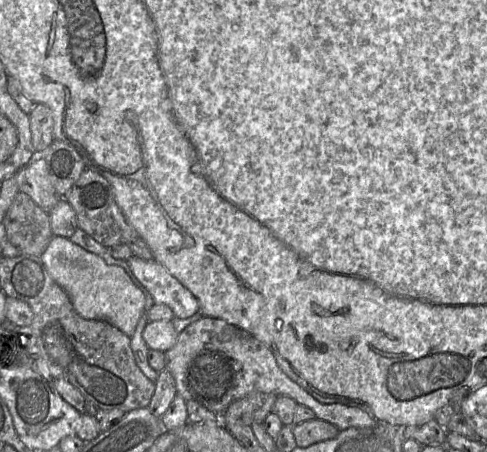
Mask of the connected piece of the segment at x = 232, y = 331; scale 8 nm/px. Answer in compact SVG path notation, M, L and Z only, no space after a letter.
M203 316L180 332L176 344L165 352L165 368L172 374L175 380L178 395L186 401L194 400L198 402L217 415L222 415L235 400L244 398L254 392L262 392L272 393L277 396L289 396L294 399L297 404L312 409L315 413L315 418L335 425L340 431L350 427L370 428L378 423L374 417L360 408L341 403L327 404L319 402L311 393L290 379L281 370L273 351L268 346L250 333L221 319Z

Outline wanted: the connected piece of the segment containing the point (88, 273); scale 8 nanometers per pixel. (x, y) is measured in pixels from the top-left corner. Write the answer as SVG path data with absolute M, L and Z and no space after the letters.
M52 236L40 258L82 318L105 320L128 337L134 334L141 316L145 314L145 295L121 267L109 265L99 256L58 236Z

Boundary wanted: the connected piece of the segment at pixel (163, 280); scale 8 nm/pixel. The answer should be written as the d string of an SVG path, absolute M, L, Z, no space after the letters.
M134 255L127 262L134 276L150 293L155 304L167 305L172 310L174 317L180 319L191 317L199 312L197 298L170 274L162 264L155 260L146 261Z

